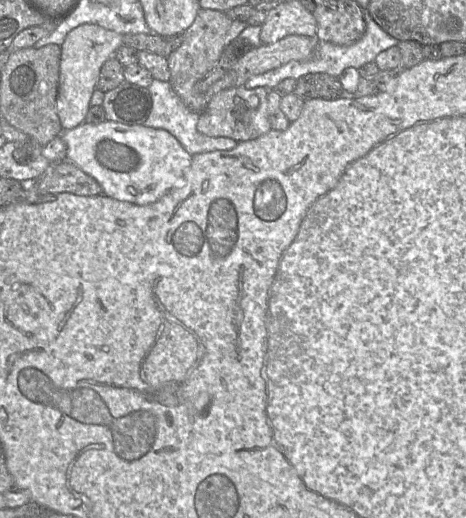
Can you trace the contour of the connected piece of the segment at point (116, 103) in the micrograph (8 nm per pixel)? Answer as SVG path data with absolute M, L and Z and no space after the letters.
M124 81L104 92L102 107L106 120L143 125L151 111L152 99L148 88Z

